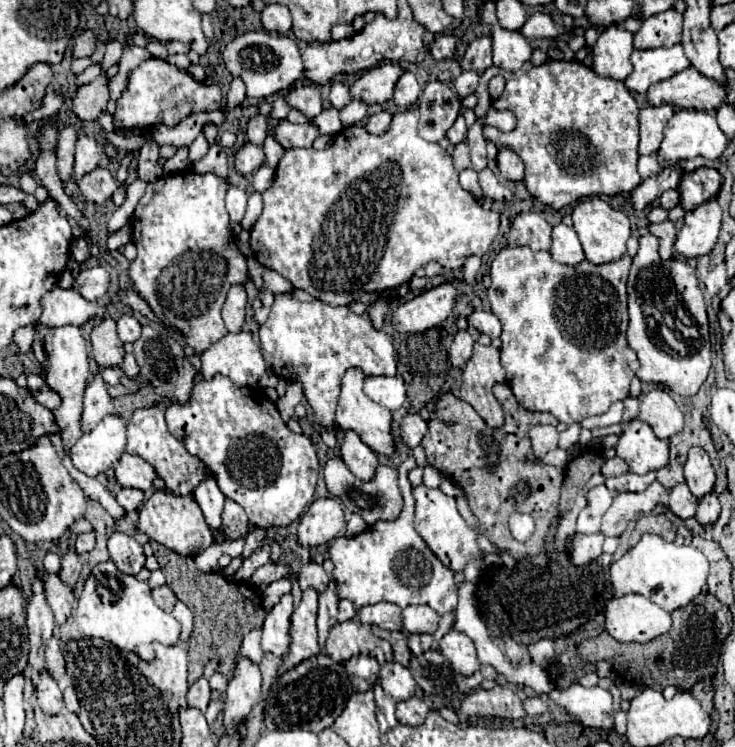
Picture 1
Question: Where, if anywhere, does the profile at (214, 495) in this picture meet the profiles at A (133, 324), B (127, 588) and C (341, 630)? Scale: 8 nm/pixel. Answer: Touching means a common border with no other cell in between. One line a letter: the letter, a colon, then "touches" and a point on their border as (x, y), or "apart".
A: apart
B: apart
C: apart

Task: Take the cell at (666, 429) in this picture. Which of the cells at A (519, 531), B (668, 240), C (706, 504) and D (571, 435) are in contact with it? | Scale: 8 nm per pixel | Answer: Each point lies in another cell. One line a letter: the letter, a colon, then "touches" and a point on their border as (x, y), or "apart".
A: apart
B: apart
C: apart
D: apart

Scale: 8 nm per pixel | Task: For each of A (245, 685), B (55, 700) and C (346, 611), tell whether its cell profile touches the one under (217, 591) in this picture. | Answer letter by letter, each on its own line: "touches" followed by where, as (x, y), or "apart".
A: touches (234, 667)
B: apart
C: apart

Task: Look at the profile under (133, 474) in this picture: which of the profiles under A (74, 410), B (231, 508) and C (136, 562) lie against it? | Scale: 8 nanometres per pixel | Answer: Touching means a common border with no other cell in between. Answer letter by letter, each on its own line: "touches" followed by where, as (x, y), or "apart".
A: apart
B: apart
C: apart

